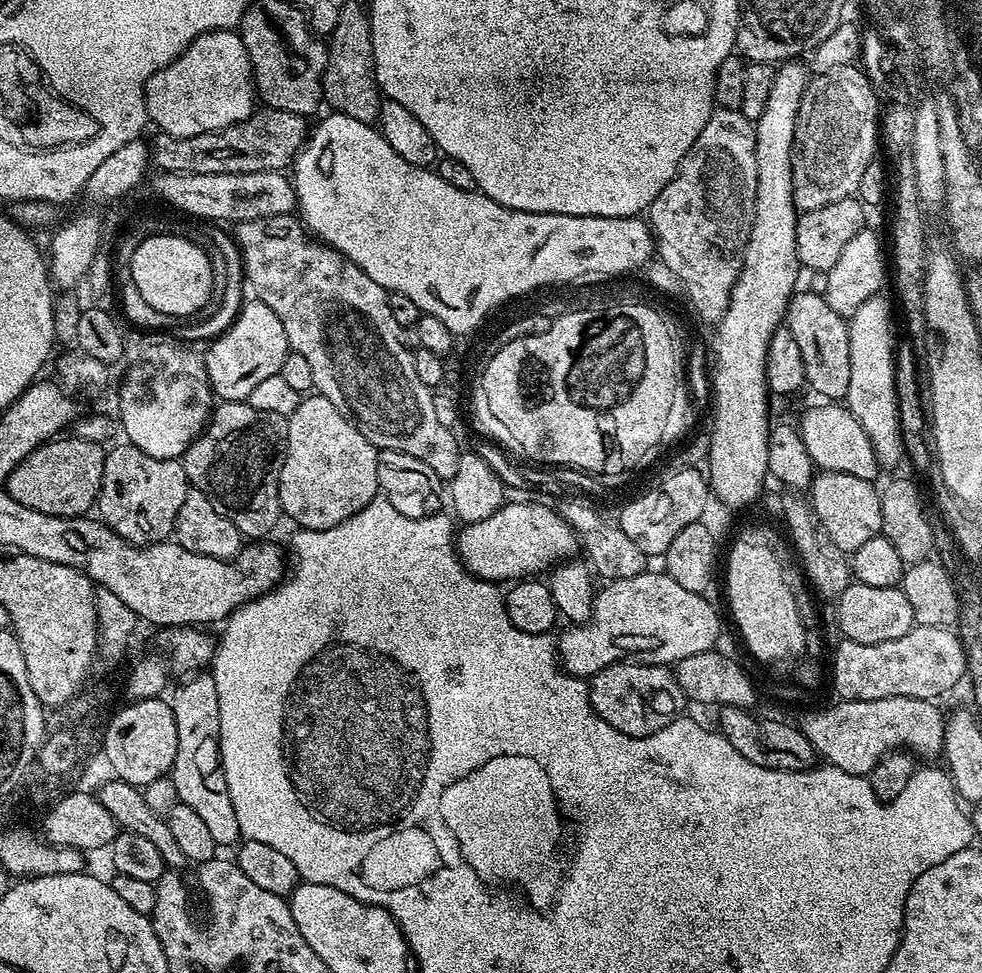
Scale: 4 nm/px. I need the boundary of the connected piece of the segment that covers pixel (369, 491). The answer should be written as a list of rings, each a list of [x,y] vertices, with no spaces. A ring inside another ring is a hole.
[[[308,394],[287,417],[288,448],[280,471],[280,511],[301,529],[330,530],[362,510],[380,492],[380,452],[326,397]]]

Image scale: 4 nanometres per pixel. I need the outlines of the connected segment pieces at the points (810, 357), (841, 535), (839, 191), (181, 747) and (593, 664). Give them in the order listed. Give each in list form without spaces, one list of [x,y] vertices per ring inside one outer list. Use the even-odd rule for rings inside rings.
[[[797,291],[788,303],[786,326],[796,336],[798,350],[802,350],[802,366],[807,387],[817,392],[817,397],[828,402],[840,402],[850,390],[850,342],[848,320],[838,315],[824,301],[819,291]]]
[[[820,472],[812,477],[810,505],[813,513],[830,536],[830,541],[844,553],[856,552],[858,546],[863,546],[865,542],[870,542],[870,538],[881,535],[882,506],[876,486],[871,480],[854,478],[854,474],[841,472]]]
[[[856,64],[813,75],[798,106],[792,153],[792,193],[800,212],[855,197],[862,173],[877,159],[878,104],[873,81]]]
[[[200,670],[195,674],[184,678],[184,681],[176,688],[176,693],[170,696],[170,703],[174,710],[174,722],[178,725],[178,754],[174,758],[174,766],[170,773],[172,781],[174,782],[174,790],[178,790],[178,798],[180,803],[190,806],[190,810],[194,810],[202,817],[204,824],[207,826],[209,833],[214,838],[217,846],[224,846],[224,844],[235,845],[241,839],[240,827],[238,826],[238,814],[234,814],[234,802],[230,802],[230,790],[226,786],[226,778],[224,777],[224,768],[220,765],[220,711],[218,710],[218,686],[214,682],[211,671]]]
[[[645,570],[634,578],[609,580],[604,589],[595,593],[592,602],[592,613],[584,624],[572,624],[558,636],[558,659],[565,672],[572,676],[591,678],[611,664],[624,661],[638,664],[662,664],[674,666],[682,658],[690,658],[690,654],[711,652],[717,647],[716,639],[720,636],[720,616],[716,608],[707,599],[707,595],[685,590],[678,586],[667,571],[652,572]]]

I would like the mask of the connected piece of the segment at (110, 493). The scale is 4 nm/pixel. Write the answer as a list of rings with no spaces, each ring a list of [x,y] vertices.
[[[122,442],[117,448],[109,447],[104,454],[98,516],[127,544],[158,544],[173,535],[178,510],[182,510],[189,490],[188,469],[179,459],[154,458],[154,454]]]

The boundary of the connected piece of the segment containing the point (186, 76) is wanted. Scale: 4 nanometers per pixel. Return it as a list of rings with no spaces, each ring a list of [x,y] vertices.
[[[220,29],[218,31],[203,32],[198,38],[187,45],[184,50],[175,57],[166,67],[160,71],[156,71],[154,75],[144,84],[144,101],[147,104],[147,112],[151,123],[160,128],[161,133],[172,137],[196,137],[198,134],[208,132],[219,132],[228,125],[237,124],[252,116],[256,110],[258,102],[258,93],[255,86],[255,77],[252,74],[252,63],[249,55],[246,54],[246,48],[242,45],[242,40],[237,31],[233,29]]]

